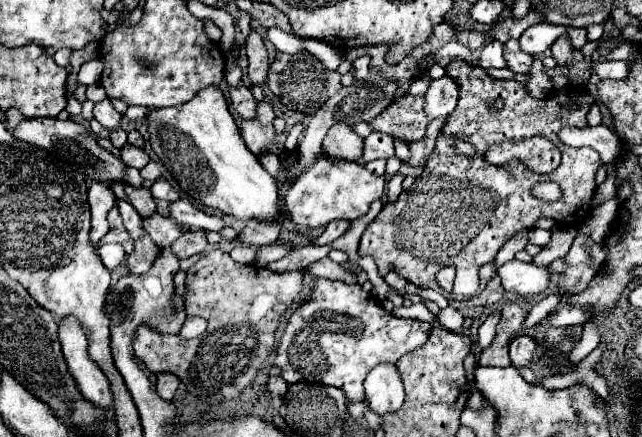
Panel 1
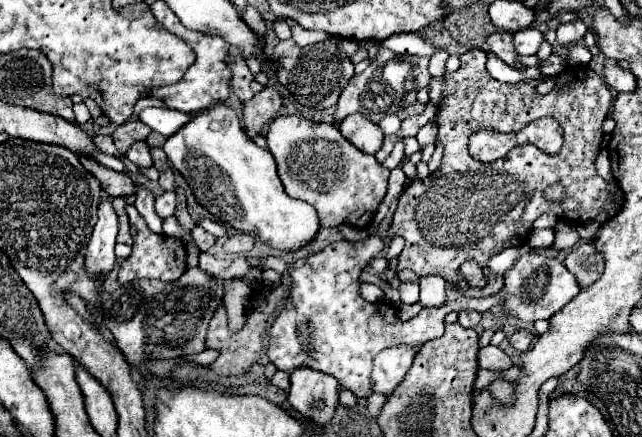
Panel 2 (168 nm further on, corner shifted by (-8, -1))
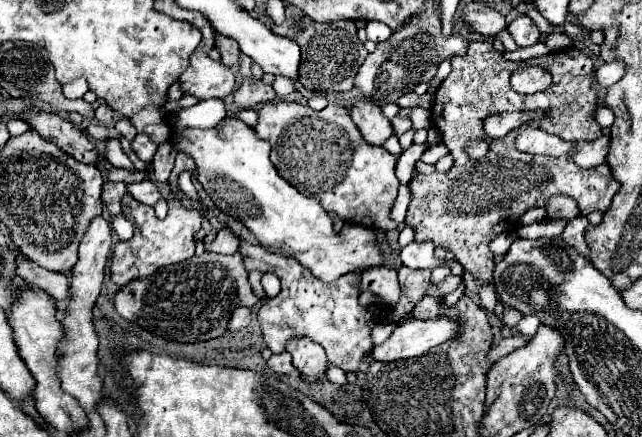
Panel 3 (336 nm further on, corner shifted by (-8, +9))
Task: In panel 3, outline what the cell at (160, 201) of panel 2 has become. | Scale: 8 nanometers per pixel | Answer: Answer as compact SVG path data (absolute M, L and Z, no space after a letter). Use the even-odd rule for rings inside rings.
M144 180L144 182L136 182L136 184L130 184L128 186L128 192L142 204L146 206L154 206L160 198L162 198L162 192L160 188L152 182L152 180Z

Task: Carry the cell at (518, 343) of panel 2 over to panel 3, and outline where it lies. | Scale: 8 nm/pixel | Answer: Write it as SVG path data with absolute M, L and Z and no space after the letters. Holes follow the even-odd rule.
M506 308L506 310L504 310L504 320L502 320L502 322L504 322L510 330L516 332L516 330L518 330L516 326L518 326L520 320L522 320L522 314L520 314L518 310L514 310L514 308Z

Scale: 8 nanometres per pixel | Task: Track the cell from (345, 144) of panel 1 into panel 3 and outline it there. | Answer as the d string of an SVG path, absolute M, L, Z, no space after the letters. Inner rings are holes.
M356 102L350 110L350 116L368 144L384 144L384 140L394 134L390 120L372 102Z

